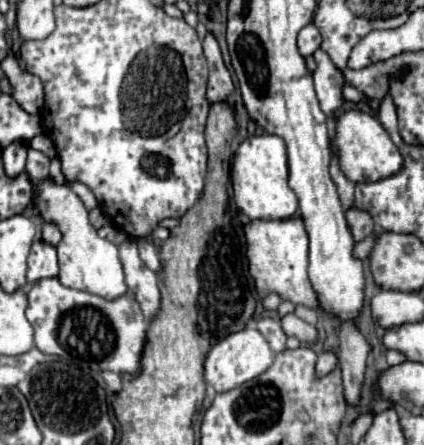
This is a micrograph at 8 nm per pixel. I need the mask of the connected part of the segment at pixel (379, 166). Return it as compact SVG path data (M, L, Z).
M347 111L335 119L335 143L339 153L339 163L343 173L353 183L379 181L383 177L391 177L399 173L403 167L403 155L397 145L391 141L387 129L379 123L377 117L363 111Z

